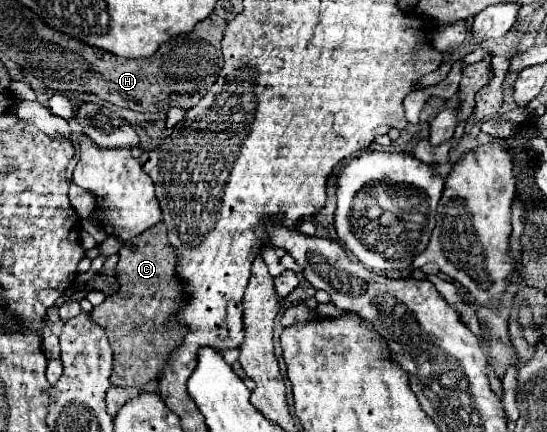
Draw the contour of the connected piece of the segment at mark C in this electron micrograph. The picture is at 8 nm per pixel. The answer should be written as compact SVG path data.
M163 222L123 244L117 264L121 288L91 312L91 320L105 328L113 348L113 372L109 378L113 386L143 388L147 382L155 380L165 368L169 352L173 352L185 336L183 326L171 324L171 316L183 306L183 286L179 284L175 266L177 256L167 244L167 228Z

